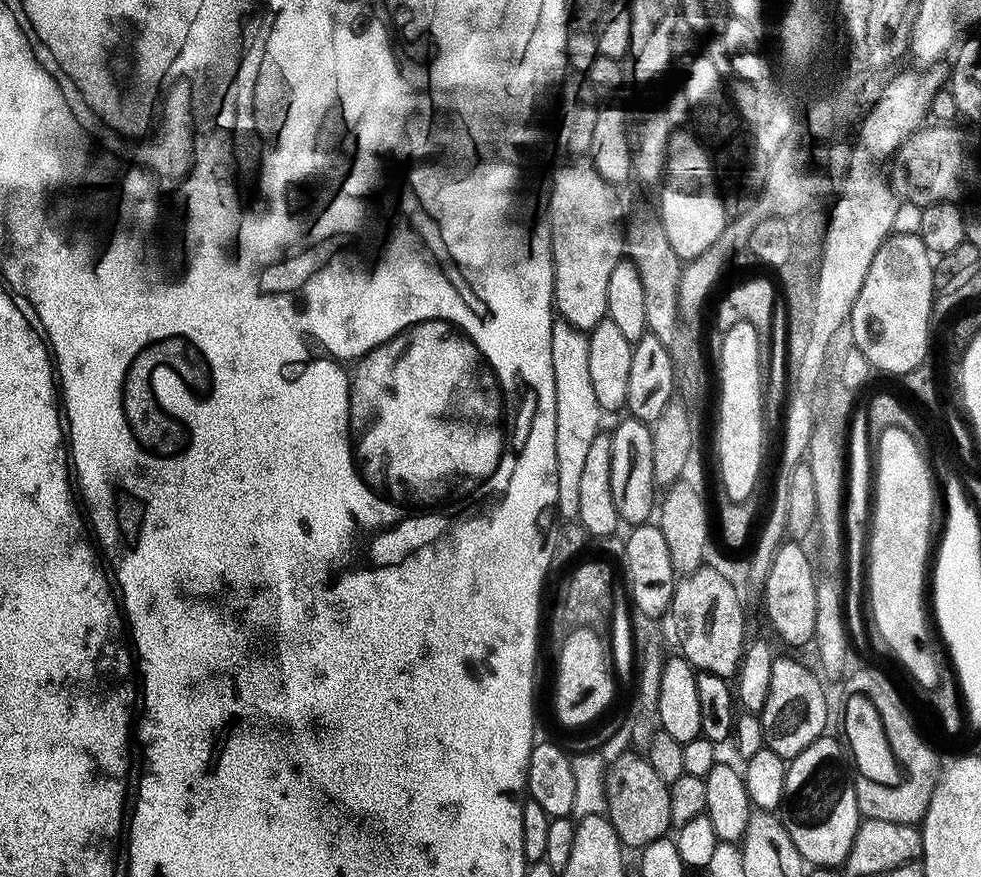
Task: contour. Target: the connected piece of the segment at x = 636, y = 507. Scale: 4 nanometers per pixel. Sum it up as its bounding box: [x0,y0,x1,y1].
[610,418,658,526]

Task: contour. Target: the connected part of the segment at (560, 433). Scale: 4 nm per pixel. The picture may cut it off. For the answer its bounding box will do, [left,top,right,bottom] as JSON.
[550,318,602,522]

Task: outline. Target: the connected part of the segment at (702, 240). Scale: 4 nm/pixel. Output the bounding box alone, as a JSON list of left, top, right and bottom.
[658,130,726,262]

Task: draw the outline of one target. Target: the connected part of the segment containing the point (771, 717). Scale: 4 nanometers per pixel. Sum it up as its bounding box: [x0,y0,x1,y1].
[759,655,828,762]

